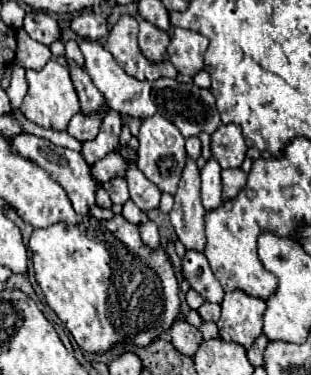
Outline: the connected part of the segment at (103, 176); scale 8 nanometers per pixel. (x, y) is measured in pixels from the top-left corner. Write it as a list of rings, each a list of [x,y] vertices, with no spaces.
[[[111,152],[109,156],[105,156],[103,160],[95,162],[91,166],[91,174],[97,178],[99,184],[111,180],[111,178],[125,178],[125,158],[121,158],[121,154],[117,152]]]

